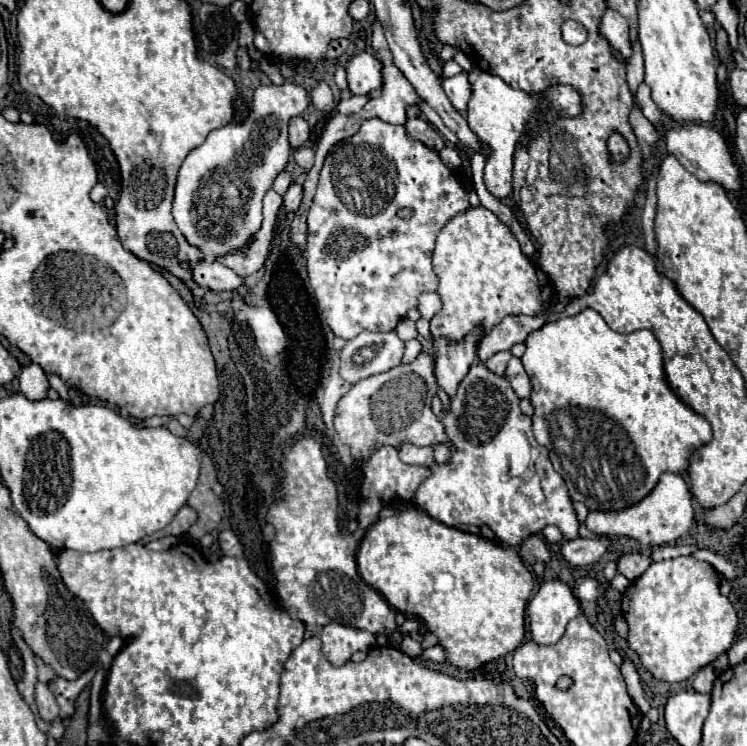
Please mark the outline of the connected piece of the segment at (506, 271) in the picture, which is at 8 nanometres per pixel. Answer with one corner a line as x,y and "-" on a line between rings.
483,205
469,207
463,213
457,213
447,221
447,225
441,229
437,237
437,247
433,253
433,269
439,277
439,289
437,293
443,299
443,309
431,319
431,335
433,337
449,337
449,339
461,339
465,333
469,333
475,325
483,325
485,331
491,331
503,317
507,315
535,315
541,305
555,297
555,287
549,281
549,277
533,265
519,249
517,239
513,233
503,225
489,209

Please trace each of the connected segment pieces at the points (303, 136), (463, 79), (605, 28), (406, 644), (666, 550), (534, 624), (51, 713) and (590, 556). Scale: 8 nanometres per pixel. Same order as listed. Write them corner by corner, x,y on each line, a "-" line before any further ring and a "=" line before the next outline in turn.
293,117
289,121
289,143
293,149
303,147
303,143
309,139
309,125
303,117
=
461,71
449,79
443,81
443,89
449,97
449,101
453,103
453,107
457,111
465,111
467,109
467,101
471,97
471,83
469,83
469,73
=
607,9
601,19
601,33
607,37
611,47
615,47
623,55
623,59
629,59
633,55
633,47
629,41
629,23
623,15
=
401,631
401,637
403,637
403,653
407,653
409,657
417,657
417,655
421,655
423,653
423,647
421,647
421,643
419,641
415,641
415,639
411,639
411,635
409,633
405,633
405,631
=
692,545
680,546
654,546
651,551
652,561
661,561
675,558
682,555
691,555
698,548
=
545,581
539,591
535,593
535,597
529,601
529,629
531,629
531,637
537,645
555,645
563,633
565,627
569,623
569,619
577,617
579,613
579,603
573,597
571,589
563,583
563,581
=
37,683
35,701
37,701
37,707
39,707
41,719
53,721
55,717
59,717
59,705
57,705
55,695
51,693
51,687
47,683
=
601,537
601,539
573,539
567,541
561,547
561,555
571,563
571,565
589,565
595,563
611,545
613,537

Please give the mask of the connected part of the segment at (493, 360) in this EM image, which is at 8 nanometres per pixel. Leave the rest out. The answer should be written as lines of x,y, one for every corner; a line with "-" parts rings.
501,351
501,353
495,353
493,357
489,357
489,359
485,361
485,367
491,369
495,375
503,375
509,359
511,359
511,353
509,353
509,351

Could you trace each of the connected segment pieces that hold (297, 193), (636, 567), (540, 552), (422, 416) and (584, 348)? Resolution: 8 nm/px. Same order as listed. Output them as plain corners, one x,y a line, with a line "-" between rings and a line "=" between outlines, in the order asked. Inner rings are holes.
291,183
289,191
283,195
283,205
285,205
287,211
295,213
301,205
301,199
303,199
303,185
301,183
=
625,553
617,559
617,573
625,575
629,581
635,581
651,565
649,553
=
537,535
527,537
527,539
521,543
519,553
521,553
523,561
529,563
529,565
535,565
535,563
549,563
549,561
551,561
551,553
549,553
545,541
543,541
541,537
537,537
=
419,353
419,357
409,365
399,365
391,371
359,381
339,401
335,429
341,441
349,445
355,459
367,459
373,449
381,445
399,447
403,441
419,447
447,443
449,439
439,417
435,417
431,409
427,409
435,391
437,383
433,375
433,357
427,353
=
585,309
573,317
563,317
531,331
525,347
521,361
533,387
533,433
539,445
549,449
549,459
555,471
563,475
571,501
581,501
589,509
599,511
629,507
655,487
663,471
685,473
691,451
711,439
709,423
669,389
663,373
661,345
647,329
617,333
597,311
-
563,411
569,411
569,417
557,419
557,413

